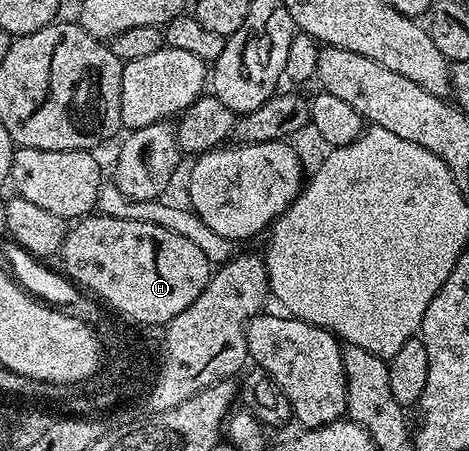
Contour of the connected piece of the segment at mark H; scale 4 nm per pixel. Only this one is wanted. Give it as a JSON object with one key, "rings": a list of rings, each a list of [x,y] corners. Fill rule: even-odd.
{"rings":[[[98,212],[80,218],[74,225],[77,226],[74,229],[72,226],[66,232],[59,254],[60,260],[65,260],[64,276],[94,298],[100,299],[110,310],[118,309],[122,314],[117,313],[122,318],[130,317],[141,325],[164,326],[194,304],[209,283],[211,262],[203,251],[199,251],[199,247],[195,247],[195,243],[183,239],[183,235],[175,235],[155,223],[115,219]]]}

